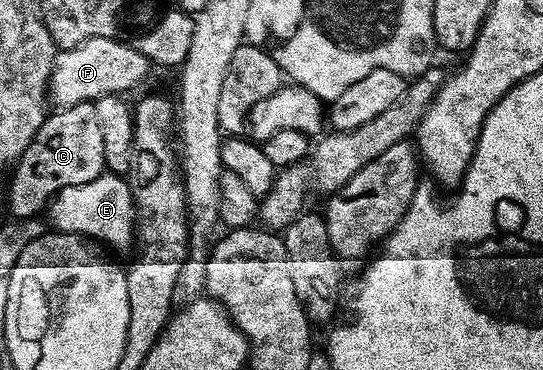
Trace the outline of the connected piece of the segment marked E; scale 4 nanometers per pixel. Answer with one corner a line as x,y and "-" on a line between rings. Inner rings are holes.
102,172
87,184
75,184
59,191
47,207
47,222
54,231
84,236
98,243
106,242
117,250
125,250
135,242
135,207
129,183
120,174

